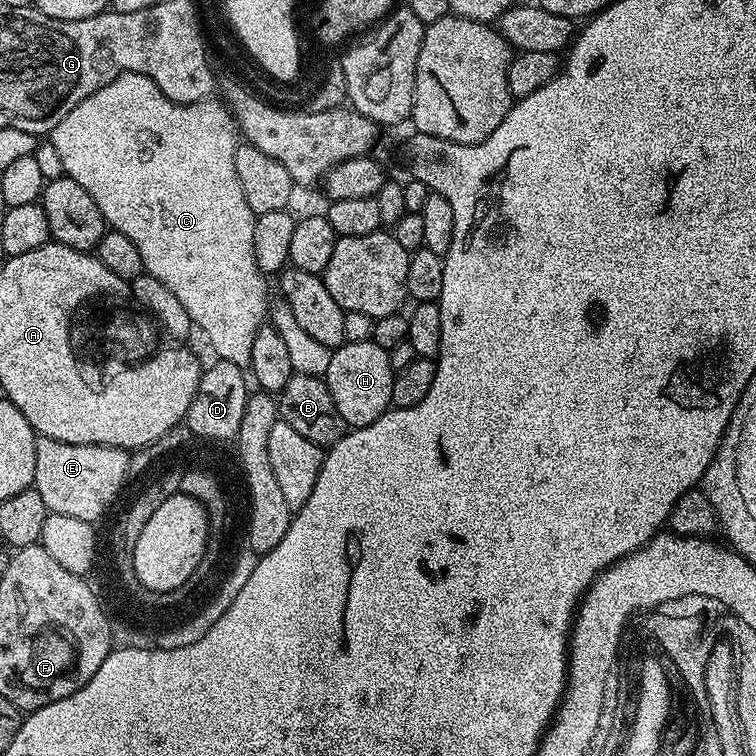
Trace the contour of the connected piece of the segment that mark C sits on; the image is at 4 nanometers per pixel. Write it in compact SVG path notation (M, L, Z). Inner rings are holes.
M123 72L106 86L94 90L90 98L82 98L58 122L50 134L50 143L58 150L58 158L62 158L64 175L74 178L94 198L111 231L126 234L138 246L144 272L158 278L178 297L193 325L208 335L215 355L247 369L254 334L258 334L270 312L268 284L254 258L257 215L246 203L238 170L234 170L238 129L231 112L217 100L179 104L166 98L149 76Z

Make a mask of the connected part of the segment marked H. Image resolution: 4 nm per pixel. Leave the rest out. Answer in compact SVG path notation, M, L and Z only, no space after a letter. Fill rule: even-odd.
M372 339L366 342L345 342L335 349L323 380L328 384L334 406L338 408L349 429L370 426L370 422L389 411L394 373L390 366L388 349L378 346Z

